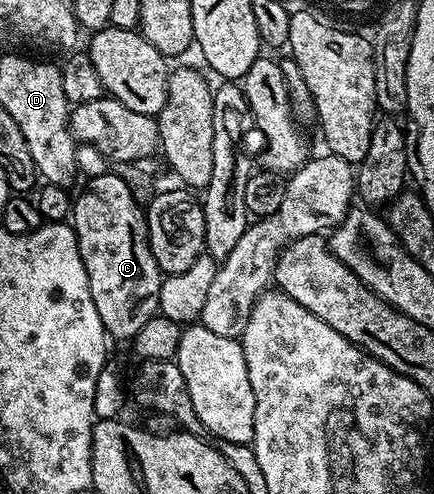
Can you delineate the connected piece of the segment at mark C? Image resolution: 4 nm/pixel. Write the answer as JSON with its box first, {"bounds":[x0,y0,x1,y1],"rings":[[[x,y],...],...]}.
{"bounds":[70,172,162,342],"rings":[[[103,172],[101,176],[93,176],[85,183],[88,185],[85,186],[84,193],[78,198],[76,196],[71,205],[70,223],[76,231],[78,250],[86,266],[90,298],[94,298],[94,307],[98,309],[98,318],[102,318],[105,332],[113,341],[130,342],[136,337],[138,330],[142,330],[142,326],[146,326],[146,322],[157,315],[162,273],[150,250],[145,209],[134,202],[127,179],[123,175],[115,176],[114,172]]]}

